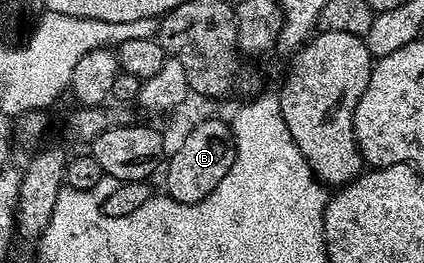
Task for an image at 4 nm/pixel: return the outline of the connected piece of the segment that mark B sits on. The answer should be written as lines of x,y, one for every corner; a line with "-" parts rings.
207,118
199,122
183,138
183,143
166,159
166,197
181,204
197,204
209,197
221,184
223,177
233,168
235,159
235,137
230,125
219,118

